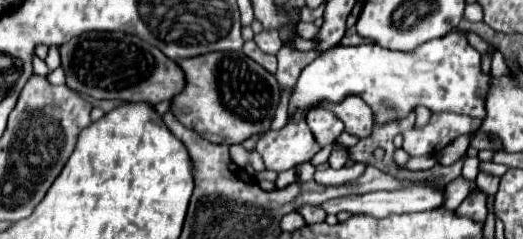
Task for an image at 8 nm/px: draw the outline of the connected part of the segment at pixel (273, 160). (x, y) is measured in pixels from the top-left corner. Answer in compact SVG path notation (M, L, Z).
M292 119L278 131L266 131L256 145L266 169L272 171L286 171L310 161L320 149L304 119Z

